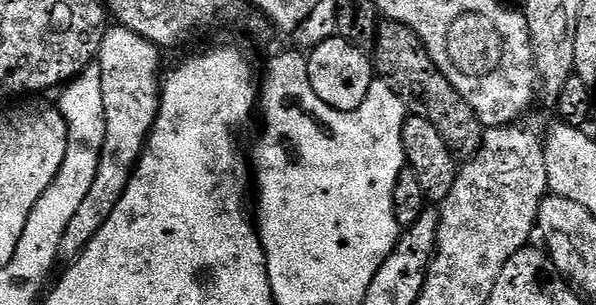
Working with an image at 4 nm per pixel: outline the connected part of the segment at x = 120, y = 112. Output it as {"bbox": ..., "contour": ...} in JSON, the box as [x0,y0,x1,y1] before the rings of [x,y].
{"bbox":[59,26,160,262],"contour":[[[110,26],[102,33],[100,50],[96,57],[96,66],[100,70],[100,82],[102,83],[102,105],[104,106],[106,137],[100,150],[96,178],[92,178],[92,190],[88,190],[84,202],[80,202],[76,214],[72,214],[72,222],[68,222],[68,227],[65,228],[64,234],[60,238],[59,261],[73,262],[78,259],[79,254],[88,246],[88,242],[92,242],[92,238],[100,230],[100,226],[104,226],[104,222],[108,222],[108,214],[112,214],[116,202],[120,202],[120,198],[126,193],[130,175],[134,172],[134,166],[137,164],[138,159],[142,157],[142,149],[146,146],[146,140],[150,136],[154,119],[158,117],[158,105],[160,103],[158,55],[160,55],[160,49],[157,44],[140,38],[140,34],[136,34],[127,28]]]}

